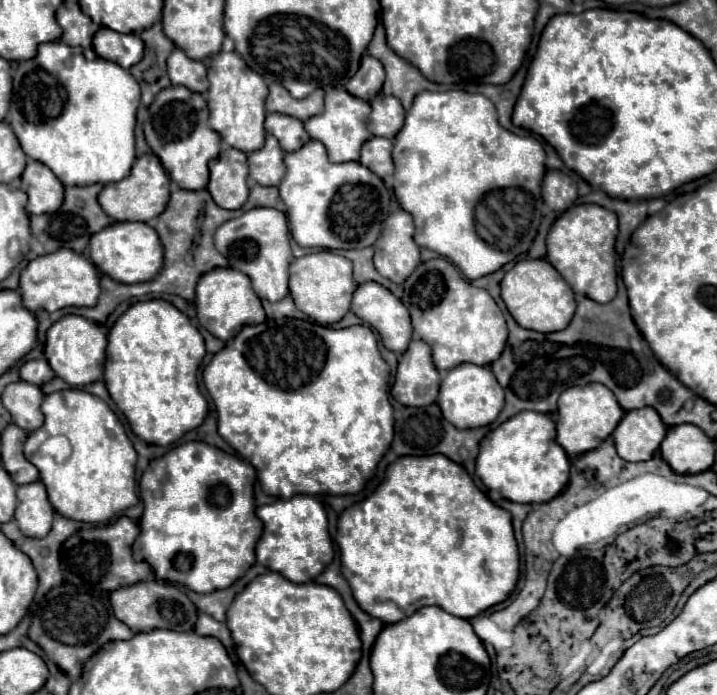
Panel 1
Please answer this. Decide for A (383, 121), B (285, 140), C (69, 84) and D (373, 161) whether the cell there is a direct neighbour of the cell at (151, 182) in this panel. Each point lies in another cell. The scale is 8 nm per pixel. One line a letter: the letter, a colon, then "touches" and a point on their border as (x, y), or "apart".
A: apart
B: apart
C: touches (125, 176)
D: apart

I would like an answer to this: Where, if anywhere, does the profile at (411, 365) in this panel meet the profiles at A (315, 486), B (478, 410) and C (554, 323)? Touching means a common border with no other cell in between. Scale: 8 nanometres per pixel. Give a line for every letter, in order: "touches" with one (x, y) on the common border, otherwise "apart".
A: touches (390, 397)
B: touches (438, 388)
C: apart

